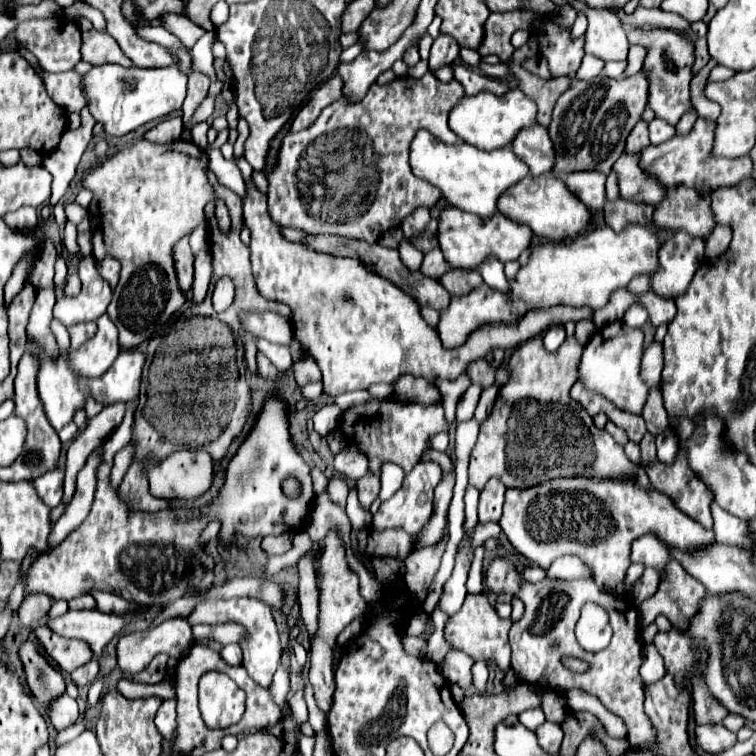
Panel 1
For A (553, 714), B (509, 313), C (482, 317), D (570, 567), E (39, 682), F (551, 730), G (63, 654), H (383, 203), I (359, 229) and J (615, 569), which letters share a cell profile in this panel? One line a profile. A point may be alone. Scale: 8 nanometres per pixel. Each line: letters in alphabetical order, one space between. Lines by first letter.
A
B C
D
E
F
G
H I
J

